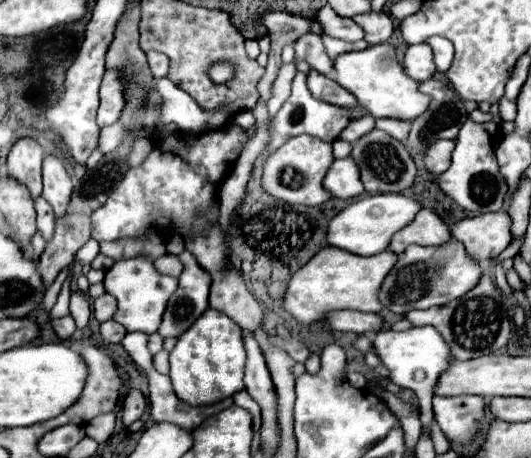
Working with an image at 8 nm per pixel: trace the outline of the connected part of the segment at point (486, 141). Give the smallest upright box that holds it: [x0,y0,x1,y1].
[436,120,506,212]

